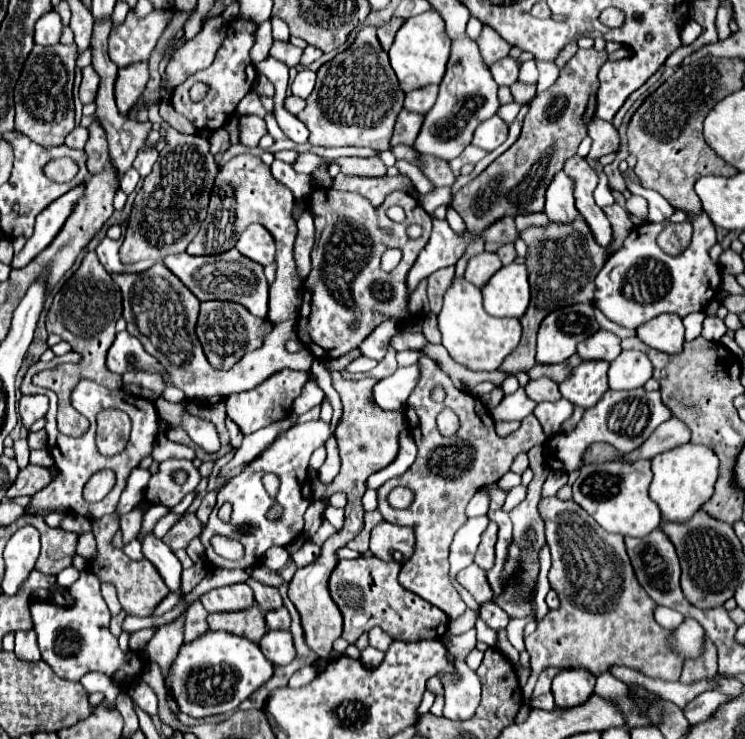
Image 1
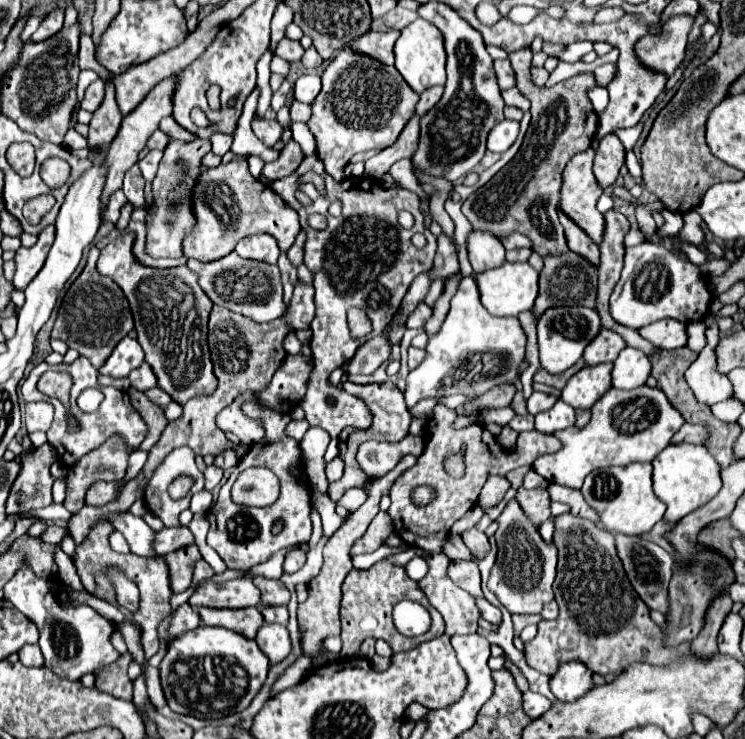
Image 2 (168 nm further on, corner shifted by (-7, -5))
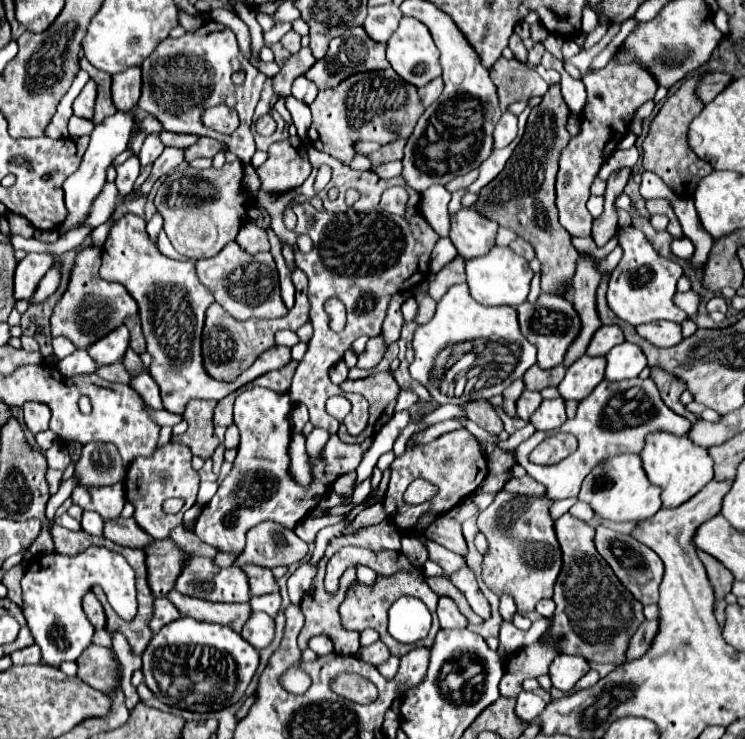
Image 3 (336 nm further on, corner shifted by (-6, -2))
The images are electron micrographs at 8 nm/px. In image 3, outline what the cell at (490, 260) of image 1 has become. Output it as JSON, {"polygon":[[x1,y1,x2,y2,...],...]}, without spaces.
{"polygon":[[460,209,450,217,450,241,464,259,488,253,494,245,496,229,496,221,488,221,476,209]]}

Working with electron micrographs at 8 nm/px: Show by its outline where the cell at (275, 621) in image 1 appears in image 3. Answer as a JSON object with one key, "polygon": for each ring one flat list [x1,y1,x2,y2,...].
{"polygon":[[268,593,268,595,260,595,260,597,252,597,248,603,254,611,264,611,270,617,276,617,278,609,280,609,280,593]]}

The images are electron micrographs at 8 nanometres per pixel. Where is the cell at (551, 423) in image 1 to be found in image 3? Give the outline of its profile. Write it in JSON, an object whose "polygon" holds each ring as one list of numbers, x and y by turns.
{"polygon":[[562,397,552,399,552,401,542,401,540,407,534,411,534,415,530,417,530,423,542,431,558,429,560,425,564,425,564,421,566,421,566,411,564,411]]}

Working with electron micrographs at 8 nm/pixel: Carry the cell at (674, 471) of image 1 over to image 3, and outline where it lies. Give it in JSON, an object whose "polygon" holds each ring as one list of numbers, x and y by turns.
{"polygon":[[656,431,646,437,646,445,640,451,642,467,650,479,650,483,662,487,662,505,664,507,678,507,690,497,694,497,704,485,714,479,712,471,712,457,700,445,694,445,688,437,678,437,672,433]]}

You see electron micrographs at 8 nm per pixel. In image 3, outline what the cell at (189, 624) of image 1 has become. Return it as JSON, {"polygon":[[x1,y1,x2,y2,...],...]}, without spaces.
{"polygon":[[166,597,156,599,152,607,152,621,150,621,152,633,158,633,164,625,168,625,170,621,176,621,178,617,180,617,180,611,176,611]]}

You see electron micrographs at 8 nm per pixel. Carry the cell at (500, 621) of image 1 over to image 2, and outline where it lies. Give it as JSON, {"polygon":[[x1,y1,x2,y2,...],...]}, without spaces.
{"polygon":[[485,598,477,600,477,608,481,612,481,618,485,618,491,624,501,624,501,610,495,608,493,604,489,604]]}

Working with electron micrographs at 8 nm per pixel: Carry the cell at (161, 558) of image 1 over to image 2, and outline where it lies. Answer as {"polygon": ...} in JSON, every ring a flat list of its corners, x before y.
{"polygon":[[121,512,115,516,103,516,103,518,107,518,115,526,115,530,119,530,125,536,133,554,145,556,145,558,163,558,153,550,155,530,147,526,143,518,137,518,131,512]]}

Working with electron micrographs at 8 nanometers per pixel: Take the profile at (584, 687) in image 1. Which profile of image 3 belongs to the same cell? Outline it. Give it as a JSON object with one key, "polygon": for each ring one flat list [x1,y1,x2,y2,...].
{"polygon":[[558,655,550,663,550,679,552,687,560,691,570,691,580,677,584,677,590,671,588,661,584,657,574,657,574,655]]}

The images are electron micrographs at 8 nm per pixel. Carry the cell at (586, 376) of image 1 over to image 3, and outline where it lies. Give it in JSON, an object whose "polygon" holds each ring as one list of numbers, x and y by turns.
{"polygon":[[582,355,578,361,574,361,568,367,568,373,564,375,564,381,560,381,558,391,562,399,576,399,590,395,592,389,604,379,606,359,604,357,588,357]]}

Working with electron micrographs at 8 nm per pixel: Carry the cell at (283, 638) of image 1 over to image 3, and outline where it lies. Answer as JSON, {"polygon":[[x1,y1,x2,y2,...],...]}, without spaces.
{"polygon":[[252,613,240,635,256,649,264,649,274,639,274,619,266,613]]}

